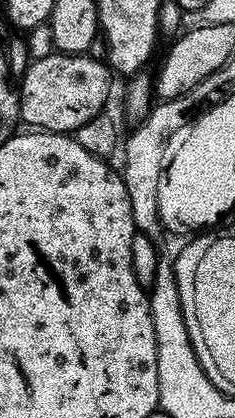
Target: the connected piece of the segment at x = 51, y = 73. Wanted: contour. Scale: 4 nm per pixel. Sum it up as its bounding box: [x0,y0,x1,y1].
[18,50,113,134]

